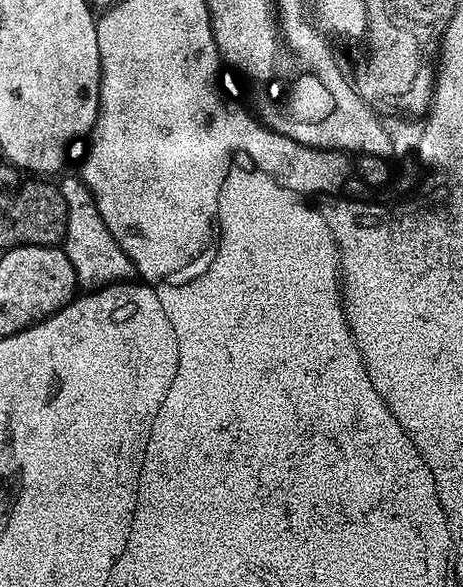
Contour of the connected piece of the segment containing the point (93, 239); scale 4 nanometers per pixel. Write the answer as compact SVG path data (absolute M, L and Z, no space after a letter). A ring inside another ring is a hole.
M81 177L64 179L60 182L60 189L68 208L64 249L79 287L83 291L93 292L103 290L105 286L117 286L119 282L130 282L135 277L132 260L128 260L120 244L116 244L112 232L108 232L108 224L104 224L92 192L84 185Z

